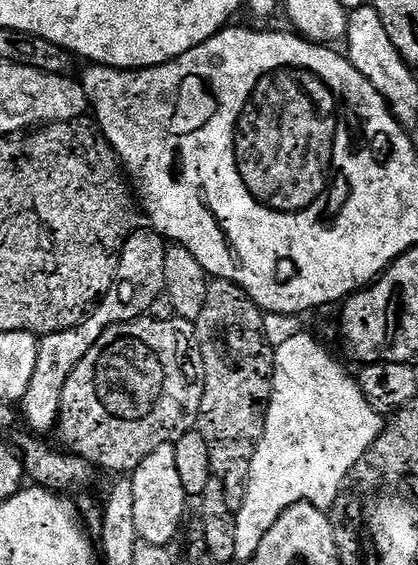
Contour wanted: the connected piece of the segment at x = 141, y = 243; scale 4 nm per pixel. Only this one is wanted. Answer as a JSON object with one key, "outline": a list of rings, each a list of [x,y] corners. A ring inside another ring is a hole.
{"outline":[[[137,230],[132,233],[124,248],[120,251],[120,265],[116,271],[116,281],[110,286],[110,290],[103,296],[100,303],[84,317],[84,320],[70,330],[55,332],[49,336],[39,337],[36,349],[38,358],[34,362],[34,374],[30,378],[30,386],[26,390],[24,399],[19,401],[18,408],[22,413],[29,429],[36,434],[48,434],[57,427],[60,419],[60,403],[62,402],[62,390],[74,374],[74,366],[90,354],[90,346],[102,338],[106,329],[115,324],[130,324],[133,320],[139,320],[145,314],[151,313],[154,302],[159,296],[164,295],[164,283],[166,282],[166,241],[155,230]]]}

